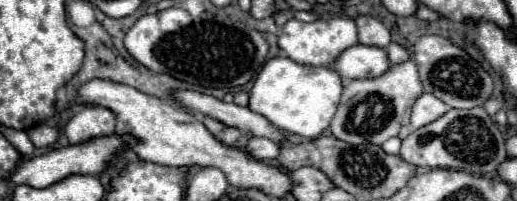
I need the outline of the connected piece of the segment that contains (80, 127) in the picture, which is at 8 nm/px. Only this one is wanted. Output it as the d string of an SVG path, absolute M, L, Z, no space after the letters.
M100 105L82 107L66 125L64 135L70 143L82 143L98 135L110 135L116 127L116 115L110 109L100 109Z

